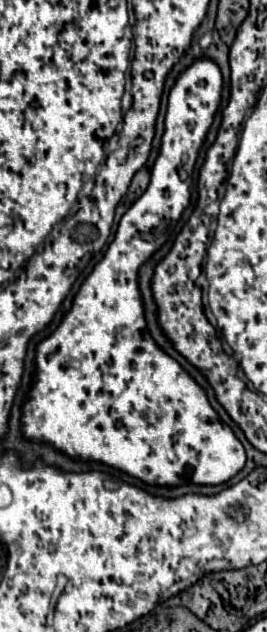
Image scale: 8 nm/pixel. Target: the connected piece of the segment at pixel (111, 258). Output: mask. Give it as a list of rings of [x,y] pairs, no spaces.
[[[209,57],[195,59],[175,79],[175,85],[169,91],[165,133],[161,139],[159,157],[151,169],[151,183],[121,217],[115,239],[107,247],[103,259],[93,267],[91,275],[79,287],[73,305],[61,319],[59,327],[37,345],[37,369],[33,373],[33,385],[27,391],[27,399],[21,407],[23,439],[51,445],[55,451],[67,457],[105,463],[143,481],[145,485],[179,487],[189,479],[195,485],[221,485],[233,479],[247,461],[241,441],[225,423],[221,423],[219,415],[209,405],[205,391],[151,339],[145,327],[143,303],[137,285],[137,271],[141,263],[145,263],[153,251],[165,243],[163,233],[159,233],[161,239],[157,241],[157,227],[163,221],[175,223],[189,205],[189,183],[183,181],[191,181],[199,147],[221,101],[222,87],[221,69]]]

